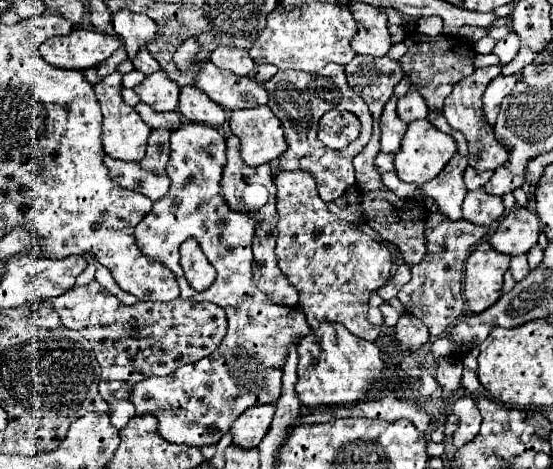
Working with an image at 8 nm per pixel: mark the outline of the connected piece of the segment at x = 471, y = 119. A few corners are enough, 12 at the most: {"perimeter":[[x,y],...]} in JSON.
{"perimeter":[[503,67],[475,69],[445,99],[443,115],[469,145],[469,165],[507,161],[483,113],[483,91]]}

